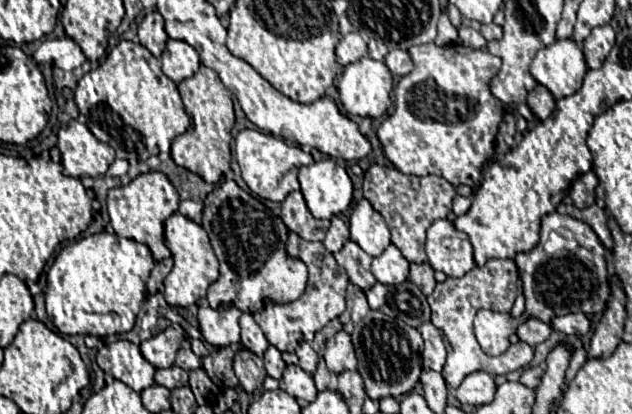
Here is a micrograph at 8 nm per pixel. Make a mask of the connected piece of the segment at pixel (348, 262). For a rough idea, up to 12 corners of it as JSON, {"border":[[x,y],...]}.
{"border":[[354,241],[336,253],[350,281],[362,291],[376,283],[368,257]]}

